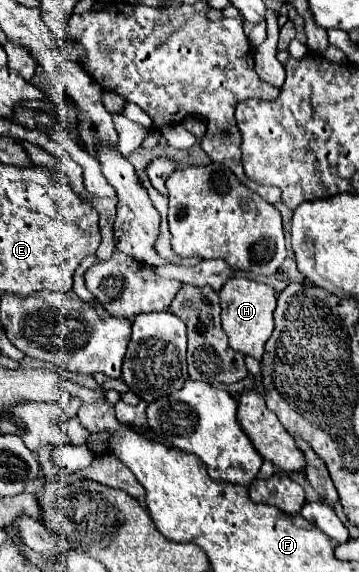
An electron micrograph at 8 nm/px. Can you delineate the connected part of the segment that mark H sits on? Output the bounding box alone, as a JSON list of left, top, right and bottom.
[220,277,276,359]

